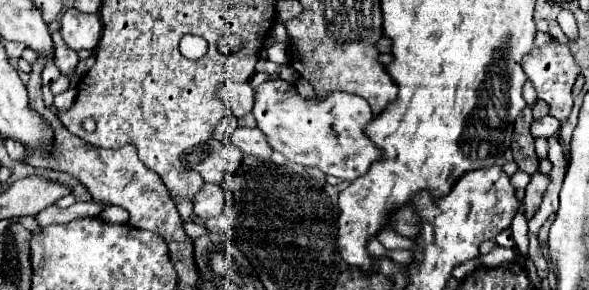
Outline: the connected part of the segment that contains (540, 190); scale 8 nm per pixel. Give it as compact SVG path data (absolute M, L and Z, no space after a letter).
M536 171L536 173L532 175L532 179L530 179L528 187L526 187L526 197L524 197L526 219L530 219L530 217L538 211L538 207L540 207L540 203L542 203L542 195L544 195L548 183L550 183L550 177L548 177L548 175L542 175L540 171Z

